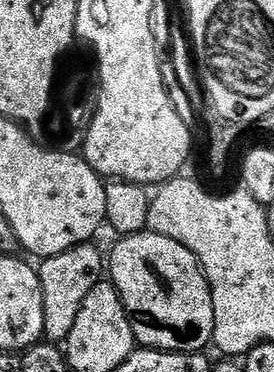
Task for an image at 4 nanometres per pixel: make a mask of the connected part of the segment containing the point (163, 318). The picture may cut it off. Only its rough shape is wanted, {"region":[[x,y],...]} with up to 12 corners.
{"region":[[123,236],[110,282],[137,344],[177,355],[214,337],[208,279],[186,245]]}

